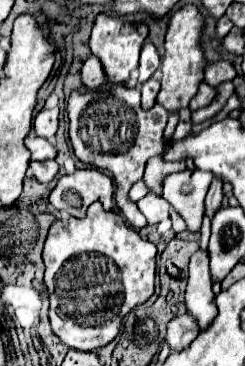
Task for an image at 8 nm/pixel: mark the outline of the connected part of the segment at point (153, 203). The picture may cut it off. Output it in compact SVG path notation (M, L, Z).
M153 192L147 194L145 198L141 198L137 202L137 206L139 206L141 214L147 218L148 225L159 224L161 220L169 218L169 212L171 212L171 206L161 196L157 196Z

